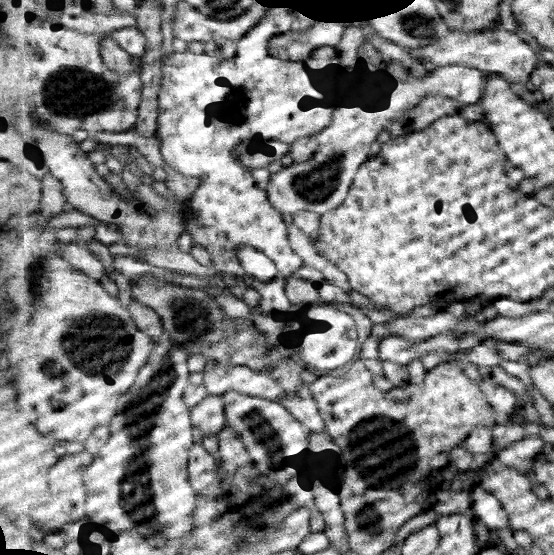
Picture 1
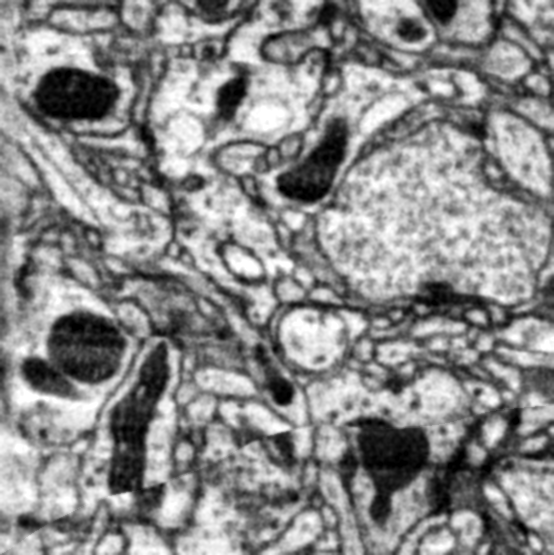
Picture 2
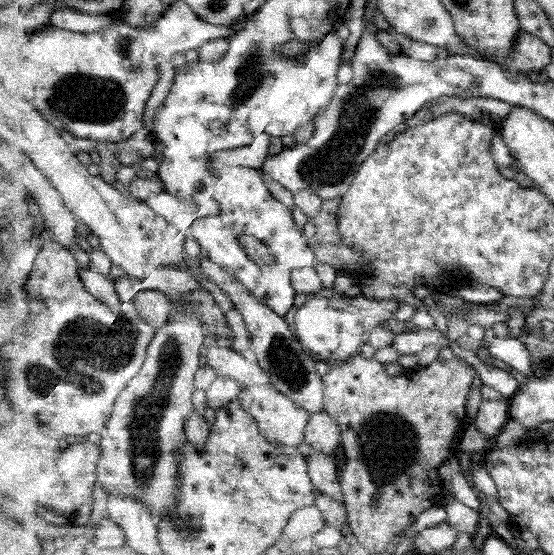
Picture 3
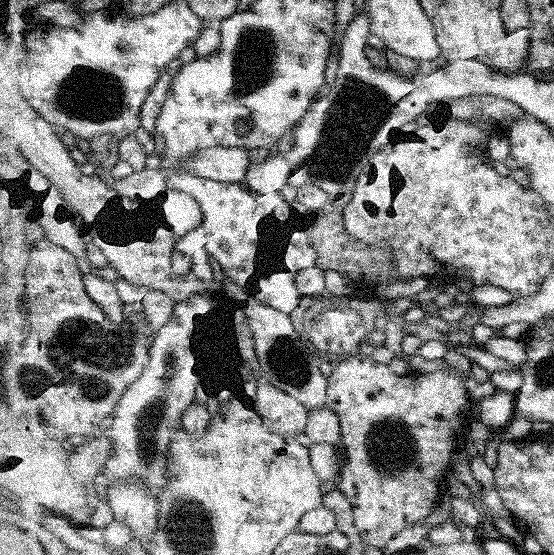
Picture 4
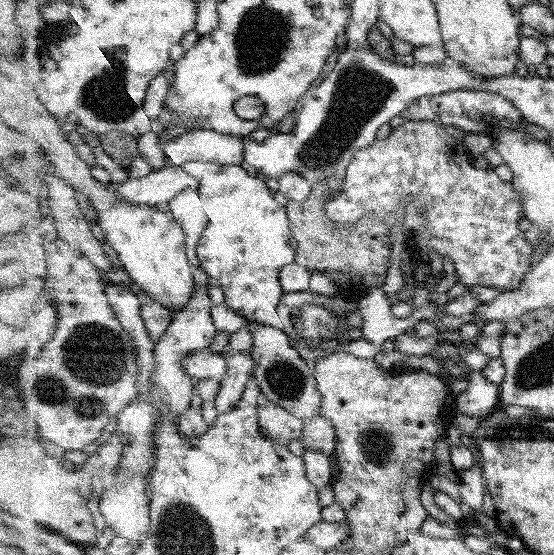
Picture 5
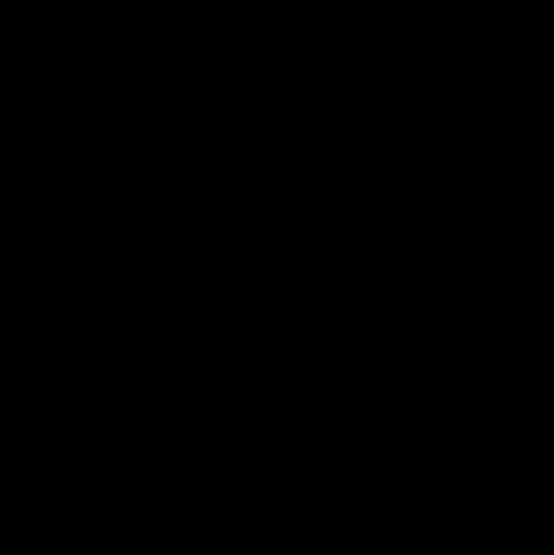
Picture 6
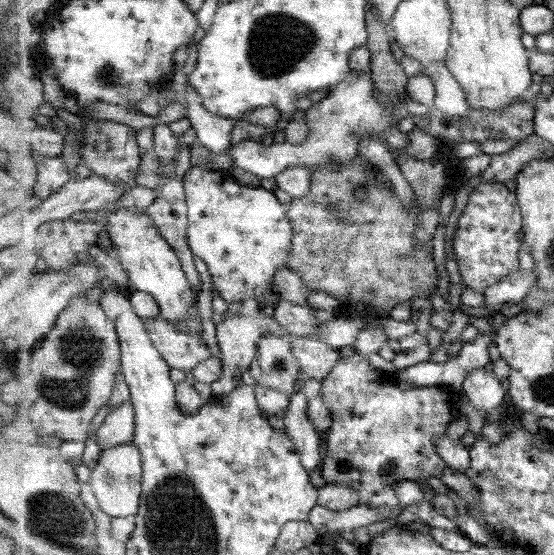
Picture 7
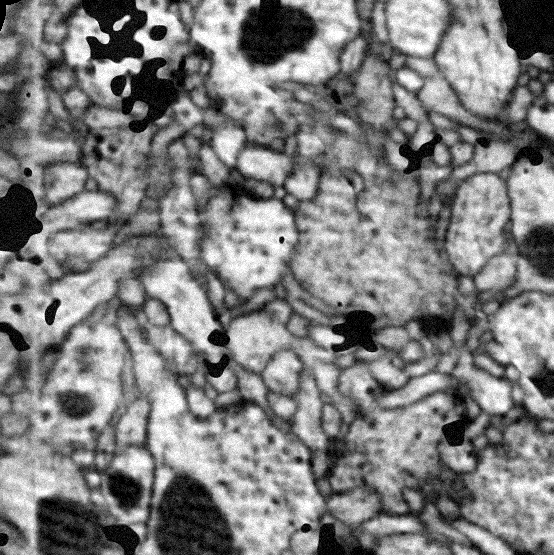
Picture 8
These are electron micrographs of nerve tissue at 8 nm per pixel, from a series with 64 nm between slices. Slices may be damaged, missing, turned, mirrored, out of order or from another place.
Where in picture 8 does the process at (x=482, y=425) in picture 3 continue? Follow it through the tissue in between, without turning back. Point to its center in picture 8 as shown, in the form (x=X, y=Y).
(x=494, y=395)

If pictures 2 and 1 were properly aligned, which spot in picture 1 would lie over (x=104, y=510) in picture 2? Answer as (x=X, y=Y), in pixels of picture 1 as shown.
(x=93, y=513)

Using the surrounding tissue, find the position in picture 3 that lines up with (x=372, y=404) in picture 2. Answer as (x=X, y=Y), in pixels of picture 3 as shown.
(x=389, y=394)

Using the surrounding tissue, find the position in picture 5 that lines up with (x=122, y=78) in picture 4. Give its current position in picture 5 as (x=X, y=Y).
(x=125, y=62)

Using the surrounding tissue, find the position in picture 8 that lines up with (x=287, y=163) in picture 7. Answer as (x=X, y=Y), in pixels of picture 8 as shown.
(x=298, y=173)

